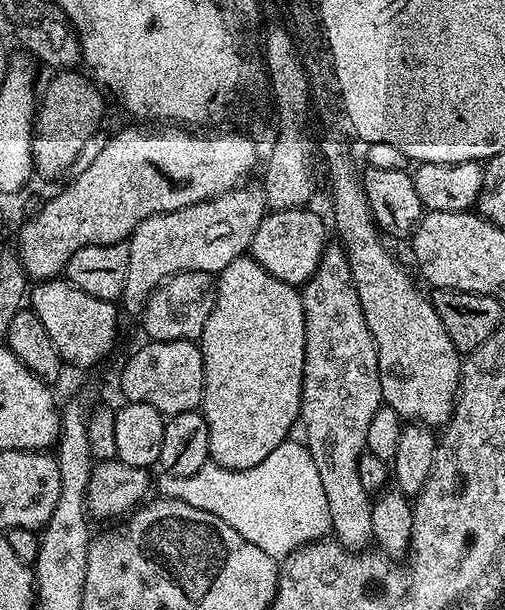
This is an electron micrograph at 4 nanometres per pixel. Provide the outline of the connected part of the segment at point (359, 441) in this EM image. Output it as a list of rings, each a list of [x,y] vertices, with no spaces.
[[[326,244],[319,267],[305,282],[300,295],[305,312],[305,366],[299,418],[300,424],[302,426],[305,424],[303,441],[309,446],[309,454],[319,471],[319,479],[323,483],[323,495],[327,495],[332,536],[344,549],[365,551],[370,548],[374,540],[371,525],[373,501],[370,490],[363,487],[363,479],[359,475],[359,463],[362,453],[366,452],[367,427],[371,427],[371,419],[375,419],[375,411],[381,408],[383,402],[379,383],[377,344],[367,327],[367,319],[359,303],[359,295],[349,266],[349,256],[340,244]]]

